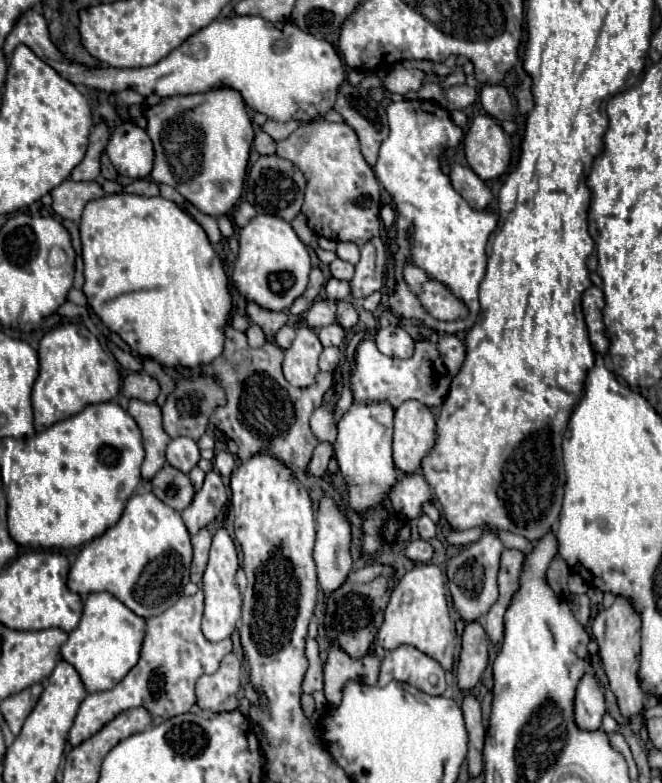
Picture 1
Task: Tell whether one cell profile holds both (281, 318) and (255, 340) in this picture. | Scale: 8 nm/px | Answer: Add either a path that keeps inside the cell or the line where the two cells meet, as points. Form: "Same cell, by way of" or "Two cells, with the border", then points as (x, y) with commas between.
Two cells, with the border (248, 320), (251, 320), (253, 323), (256, 323), (259, 327), (261, 327), (263, 333), (265, 334), (266, 341)

